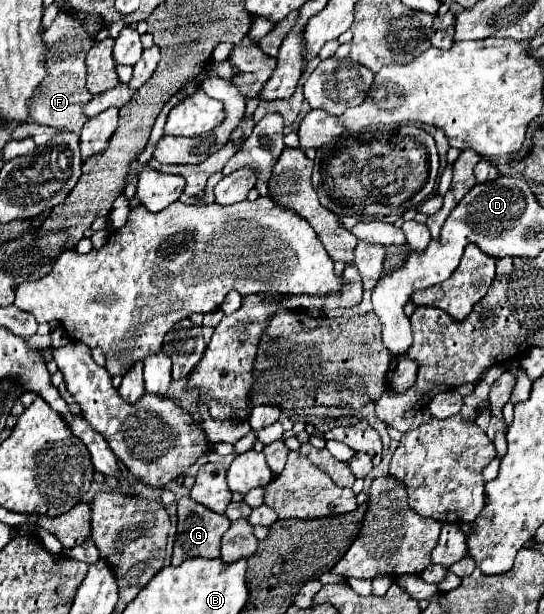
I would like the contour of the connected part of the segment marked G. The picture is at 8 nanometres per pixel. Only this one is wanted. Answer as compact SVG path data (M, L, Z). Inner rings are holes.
M182 496L178 500L178 534L174 542L172 566L180 566L188 558L220 558L220 540L222 534L230 528L230 520L224 514L216 514L206 506L194 502L190 496Z

